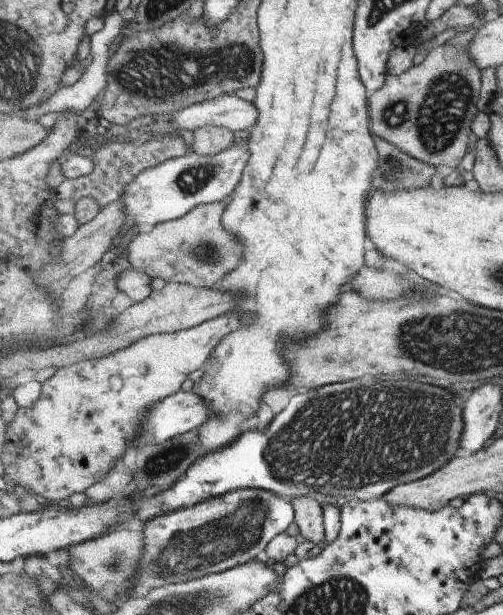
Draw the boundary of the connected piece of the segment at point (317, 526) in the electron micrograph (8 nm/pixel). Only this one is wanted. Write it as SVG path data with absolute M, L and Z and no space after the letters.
M310 496L292 498L295 510L295 523L299 526L301 535L315 544L325 541L325 519L323 507Z

